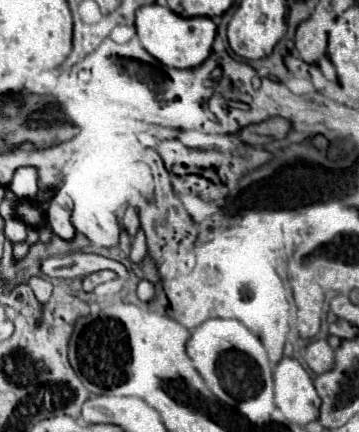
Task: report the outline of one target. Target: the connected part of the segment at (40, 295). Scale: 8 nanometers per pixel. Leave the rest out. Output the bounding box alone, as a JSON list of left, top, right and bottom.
[28,276,52,304]

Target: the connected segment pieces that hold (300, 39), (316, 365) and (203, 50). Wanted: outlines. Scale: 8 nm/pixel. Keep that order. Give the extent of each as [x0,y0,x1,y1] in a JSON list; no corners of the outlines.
[[294,14,328,64],[304,340,334,374],[136,4,216,70]]

